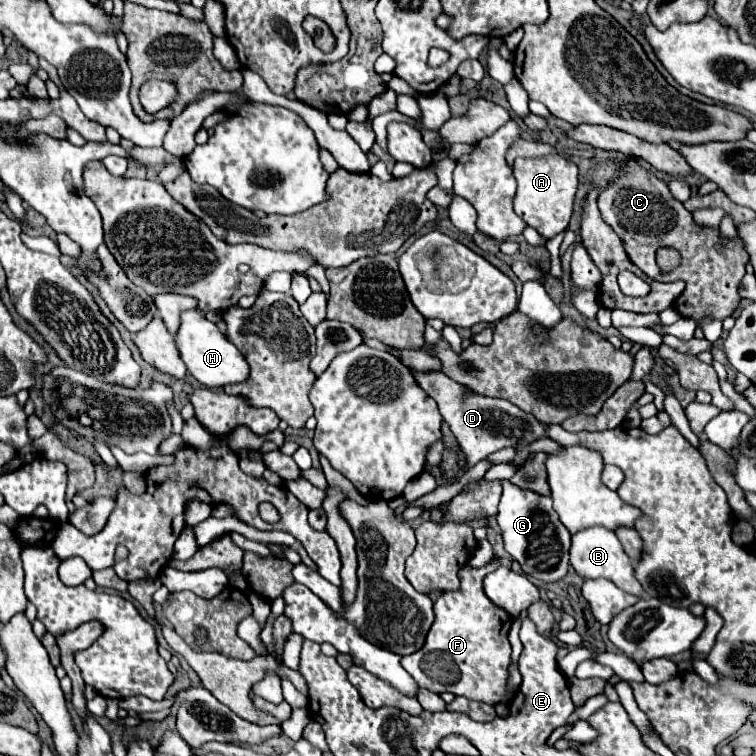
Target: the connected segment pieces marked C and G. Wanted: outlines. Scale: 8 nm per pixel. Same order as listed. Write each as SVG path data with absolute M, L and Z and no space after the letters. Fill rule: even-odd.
M636 160L622 162L620 170L612 176L608 186L600 194L598 208L604 222L612 226L612 230L622 238L624 250L630 260L644 274L660 282L686 282L680 306L674 306L684 318L694 318L696 322L704 316L724 320L736 310L740 302L738 284L746 274L748 262L748 252L744 250L744 244L740 242L740 238L724 240L718 228L696 224L684 204L672 196L664 180L656 178ZM660 248L674 248L680 252L680 264L670 274L662 272L656 264L656 250Z
M504 480L502 484L504 492L500 500L498 526L502 530L506 552L520 564L524 574L546 584L554 582L554 576L566 576L570 566L570 532L564 530L564 526L560 524L558 514L552 508L552 498L540 498L540 494L524 492L516 486L510 486L508 480Z

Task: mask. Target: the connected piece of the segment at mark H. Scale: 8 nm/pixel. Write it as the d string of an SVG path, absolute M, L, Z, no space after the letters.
M186 310L180 314L180 328L174 334L176 348L184 360L188 372L206 388L222 388L226 384L242 382L248 378L248 364L236 346L230 346L228 338L218 330L216 324L204 318L200 310Z

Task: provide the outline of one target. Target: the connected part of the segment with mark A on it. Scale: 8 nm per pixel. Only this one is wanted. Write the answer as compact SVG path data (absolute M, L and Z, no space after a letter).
M548 154L540 158L516 158L514 174L518 180L518 192L514 196L514 212L544 238L554 238L564 232L570 216L574 194L578 188L578 168L562 154Z

